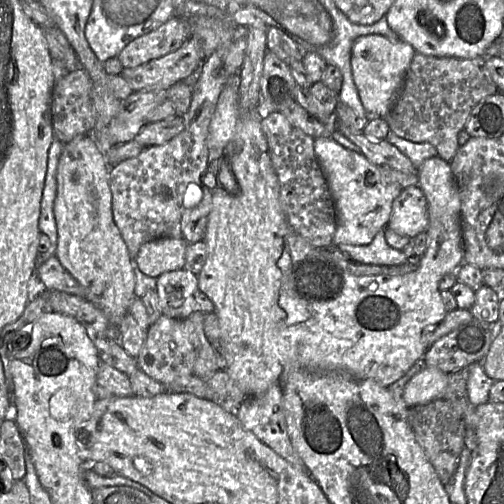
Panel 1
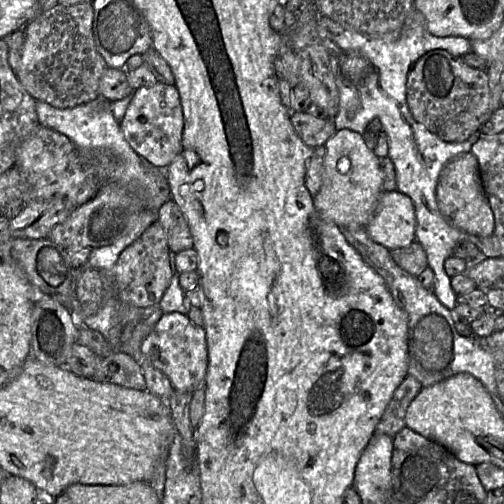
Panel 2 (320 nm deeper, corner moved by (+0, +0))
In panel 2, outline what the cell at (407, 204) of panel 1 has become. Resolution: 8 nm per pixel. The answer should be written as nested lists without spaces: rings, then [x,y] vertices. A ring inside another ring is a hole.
[[[398,190],[384,191],[365,229],[369,237],[389,250],[416,241],[416,216],[412,200]]]

